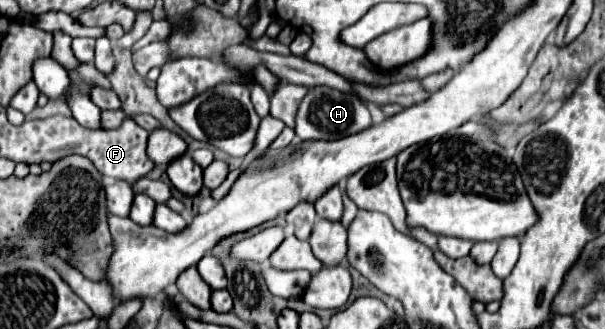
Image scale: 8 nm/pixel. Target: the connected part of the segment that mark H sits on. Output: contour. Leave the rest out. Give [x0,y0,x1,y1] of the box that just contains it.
[295,86,371,140]

